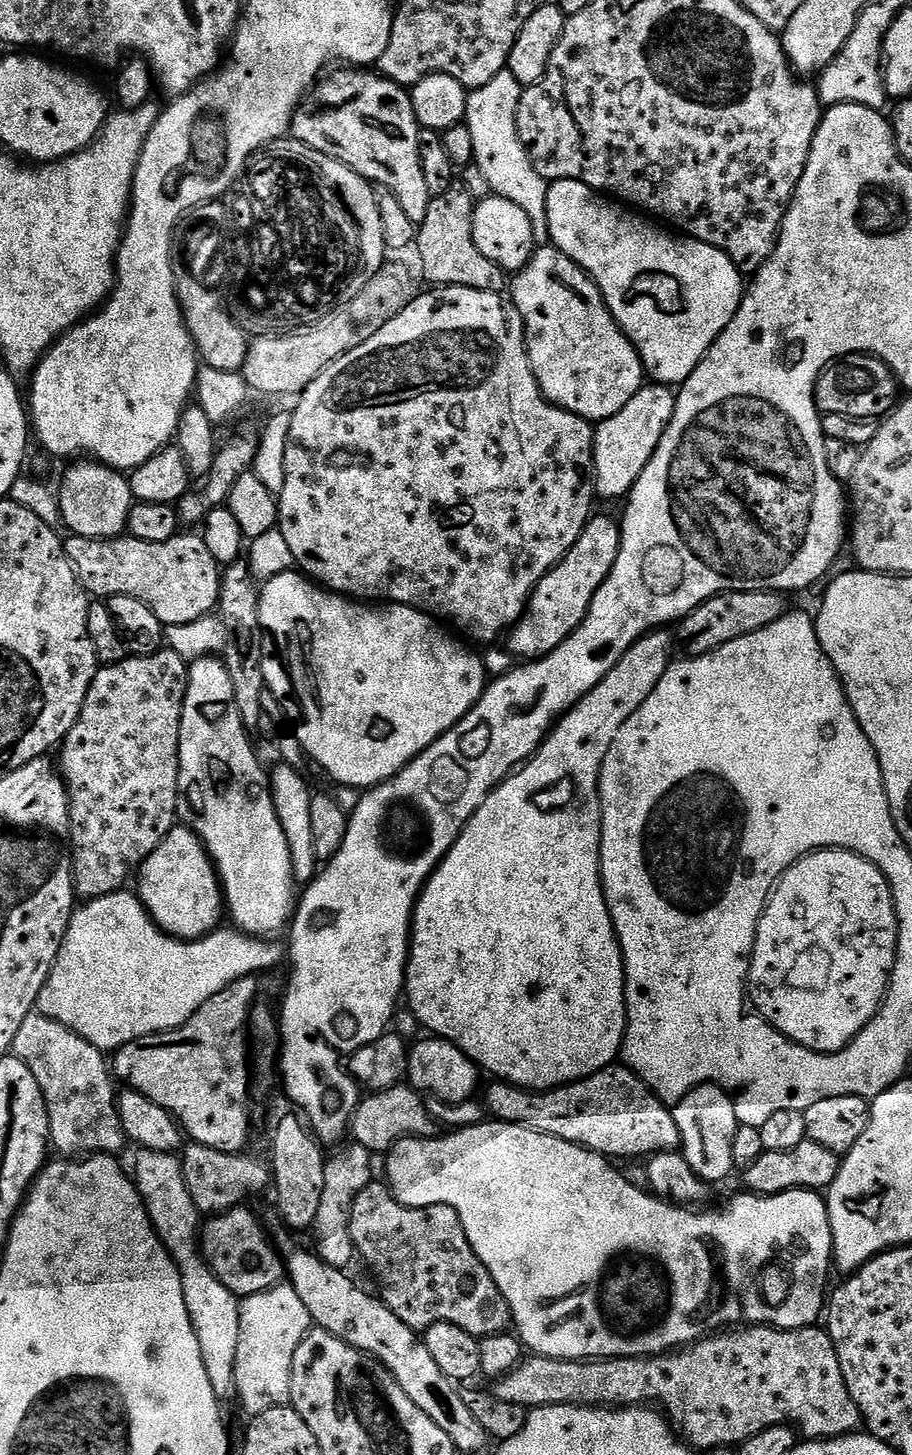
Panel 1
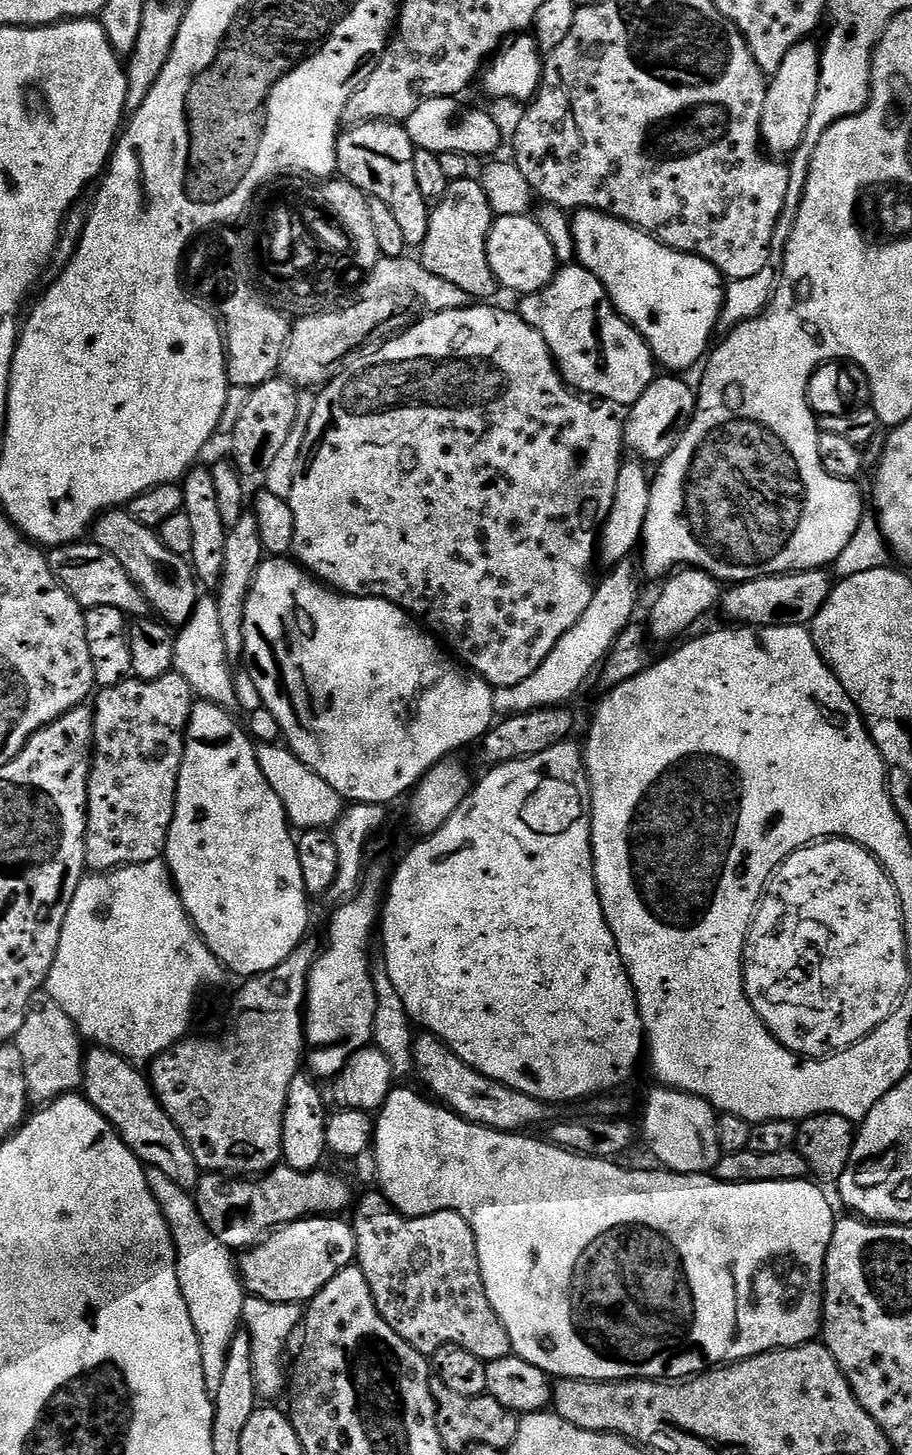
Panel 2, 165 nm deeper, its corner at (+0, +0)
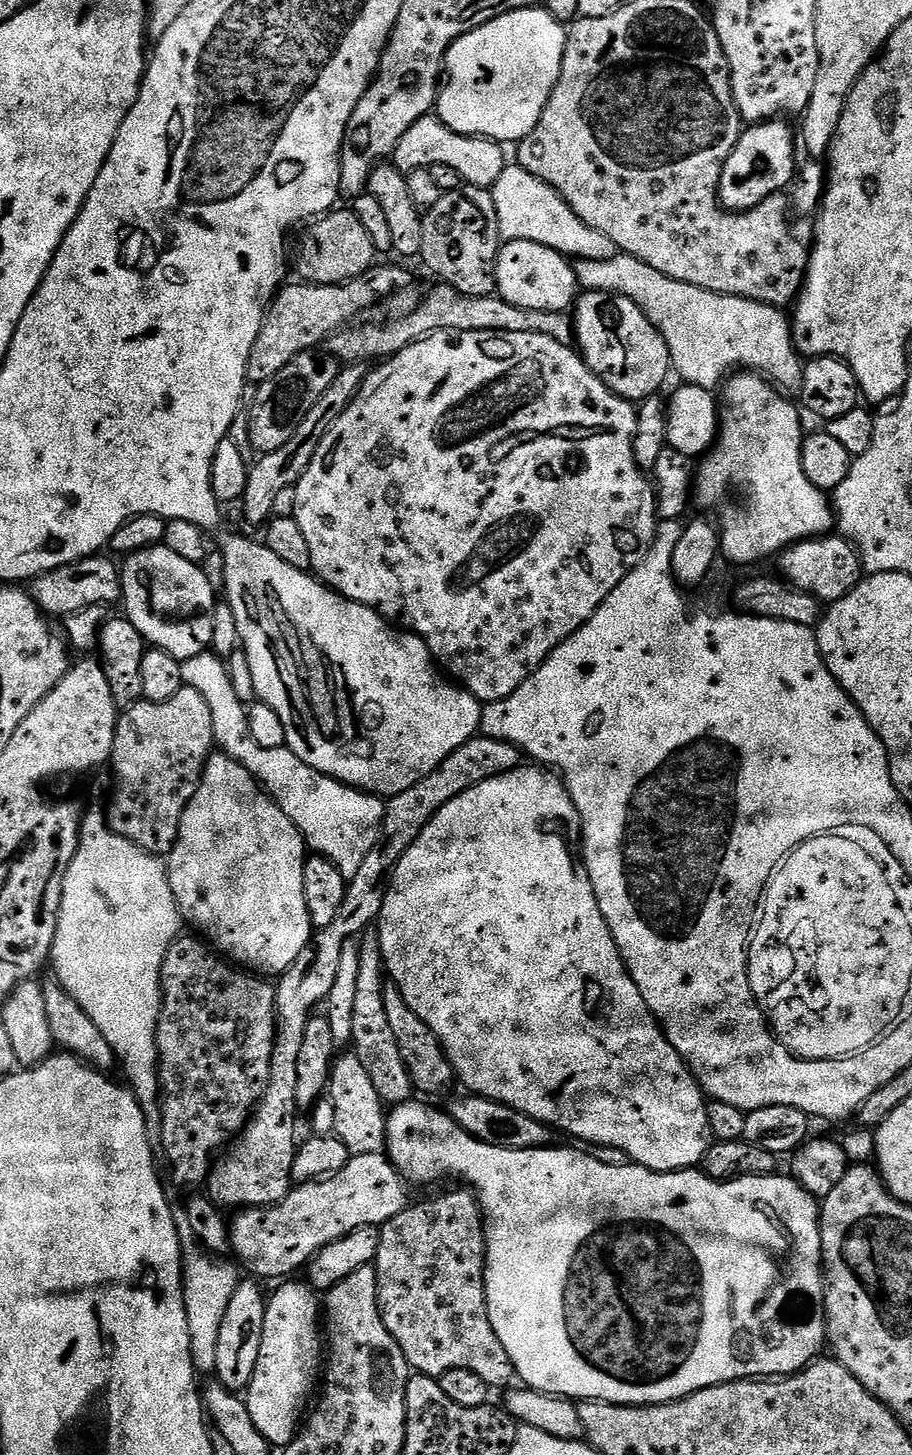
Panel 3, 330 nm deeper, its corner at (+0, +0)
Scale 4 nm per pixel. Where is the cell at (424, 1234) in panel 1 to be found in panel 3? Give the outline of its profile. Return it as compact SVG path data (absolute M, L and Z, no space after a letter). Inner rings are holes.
M471 1190L448 1192L437 1200L425 1204L413 1203L402 1214L387 1220L380 1228L378 1254L374 1261L378 1282L378 1306L386 1330L398 1342L409 1369L422 1376L440 1377L446 1370L470 1370L493 1389L511 1385L516 1368L506 1354L506 1346L498 1342L494 1326L490 1326L486 1286L484 1285L484 1259L486 1242L480 1201Z

